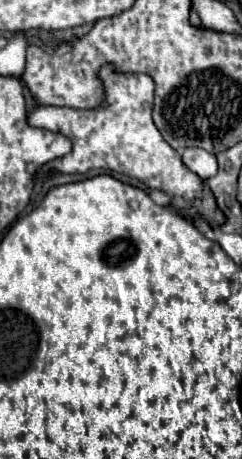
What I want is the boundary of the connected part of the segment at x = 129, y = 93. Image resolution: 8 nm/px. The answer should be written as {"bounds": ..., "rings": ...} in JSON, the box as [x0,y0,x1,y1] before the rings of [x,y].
{"bounds":[28,66,224,224],"rings":[[[104,66],[100,72],[106,88],[104,106],[86,112],[69,107],[35,106],[28,114],[30,126],[48,128],[52,132],[60,132],[72,140],[72,152],[46,164],[38,178],[44,178],[50,170],[76,174],[88,172],[90,168],[108,168],[114,172],[122,172],[126,176],[142,180],[146,186],[154,190],[162,190],[172,196],[182,196],[192,204],[192,214],[204,216],[206,222],[220,224],[224,220],[218,210],[210,190],[206,190],[204,182],[182,164],[180,154],[164,142],[152,122],[152,98],[154,98],[154,82],[146,74],[116,74],[112,66]]]}

